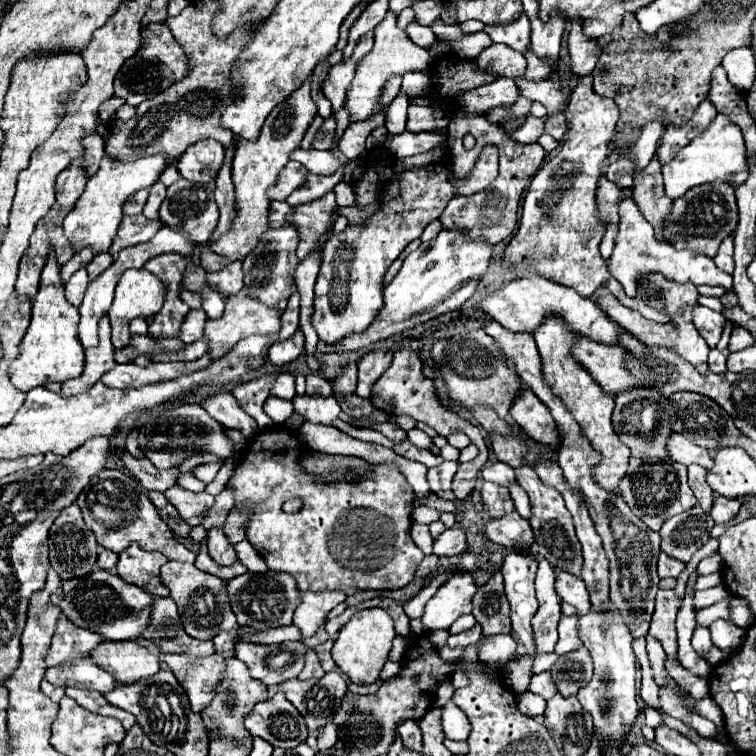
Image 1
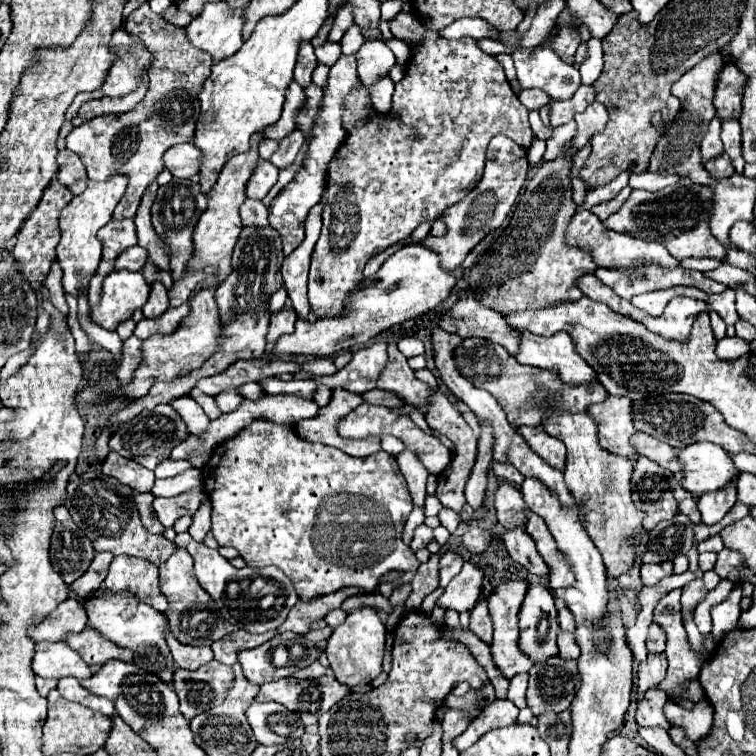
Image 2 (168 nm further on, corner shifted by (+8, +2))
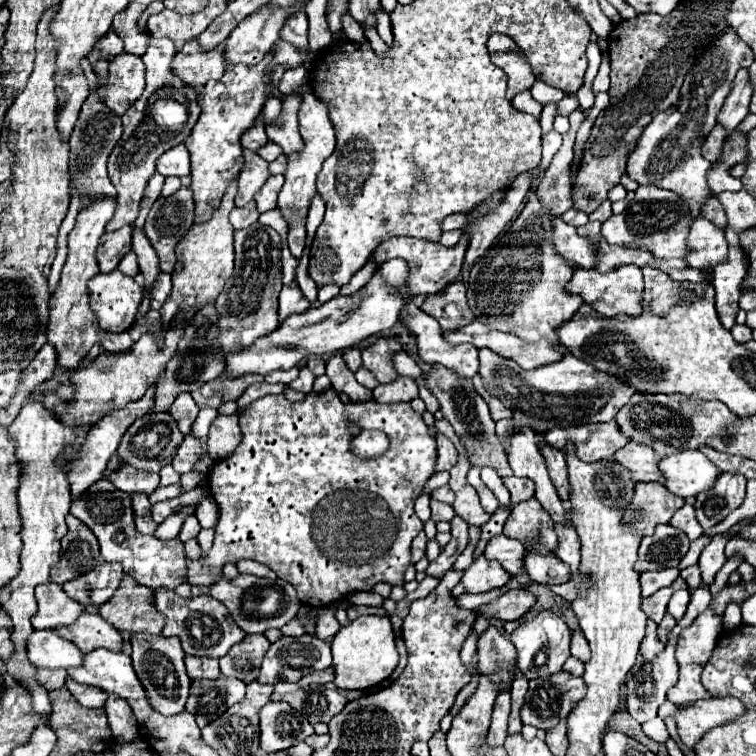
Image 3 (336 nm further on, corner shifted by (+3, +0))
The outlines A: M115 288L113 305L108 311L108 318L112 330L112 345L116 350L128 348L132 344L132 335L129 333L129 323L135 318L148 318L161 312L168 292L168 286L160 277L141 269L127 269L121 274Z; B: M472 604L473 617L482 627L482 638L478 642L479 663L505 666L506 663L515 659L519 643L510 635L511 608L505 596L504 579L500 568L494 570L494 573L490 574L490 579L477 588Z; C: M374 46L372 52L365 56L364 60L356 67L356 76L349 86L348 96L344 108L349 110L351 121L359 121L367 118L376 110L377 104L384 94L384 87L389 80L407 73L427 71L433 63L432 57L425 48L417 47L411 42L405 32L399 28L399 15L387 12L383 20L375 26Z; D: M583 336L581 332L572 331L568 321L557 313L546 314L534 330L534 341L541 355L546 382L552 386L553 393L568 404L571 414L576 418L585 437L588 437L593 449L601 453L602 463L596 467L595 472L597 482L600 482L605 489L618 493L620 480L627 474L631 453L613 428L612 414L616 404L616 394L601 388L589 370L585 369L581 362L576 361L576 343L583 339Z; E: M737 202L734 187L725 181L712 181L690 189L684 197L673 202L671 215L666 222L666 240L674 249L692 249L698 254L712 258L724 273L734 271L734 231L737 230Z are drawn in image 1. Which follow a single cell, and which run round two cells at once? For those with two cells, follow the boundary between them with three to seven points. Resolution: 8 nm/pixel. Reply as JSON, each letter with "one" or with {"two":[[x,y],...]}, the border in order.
{"A":"one","B":{"two":[[509,634],[500,633],[482,636]]},"C":"one","D":"one","E":{"two":[[732,233],[720,243],[712,258]]}}

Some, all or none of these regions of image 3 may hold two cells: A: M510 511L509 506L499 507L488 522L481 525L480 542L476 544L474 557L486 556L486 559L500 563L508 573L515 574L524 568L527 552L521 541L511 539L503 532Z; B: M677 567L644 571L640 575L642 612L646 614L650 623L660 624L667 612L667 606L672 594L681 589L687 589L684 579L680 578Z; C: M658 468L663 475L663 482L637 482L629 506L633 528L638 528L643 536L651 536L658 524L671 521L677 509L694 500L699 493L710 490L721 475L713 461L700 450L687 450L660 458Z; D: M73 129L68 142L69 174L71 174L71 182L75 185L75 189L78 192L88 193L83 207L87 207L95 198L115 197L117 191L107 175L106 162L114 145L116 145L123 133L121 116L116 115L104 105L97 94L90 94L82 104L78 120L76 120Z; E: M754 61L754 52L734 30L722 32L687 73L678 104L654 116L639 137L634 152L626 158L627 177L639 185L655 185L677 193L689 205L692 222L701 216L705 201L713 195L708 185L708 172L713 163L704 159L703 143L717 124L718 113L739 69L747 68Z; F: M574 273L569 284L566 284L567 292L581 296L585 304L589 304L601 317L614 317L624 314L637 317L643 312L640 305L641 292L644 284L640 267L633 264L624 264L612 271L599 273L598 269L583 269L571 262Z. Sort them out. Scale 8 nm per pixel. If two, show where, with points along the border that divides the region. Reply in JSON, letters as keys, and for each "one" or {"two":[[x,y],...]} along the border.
{"A":{"two":[[503,532],[495,534],[485,543],[483,554]]},"B":{"two":[[679,577],[668,586],[658,588],[650,596],[643,598]]},"C":{"two":[[662,482],[671,492],[683,497],[687,501]]},"D":"one","E":"one","F":"one"}

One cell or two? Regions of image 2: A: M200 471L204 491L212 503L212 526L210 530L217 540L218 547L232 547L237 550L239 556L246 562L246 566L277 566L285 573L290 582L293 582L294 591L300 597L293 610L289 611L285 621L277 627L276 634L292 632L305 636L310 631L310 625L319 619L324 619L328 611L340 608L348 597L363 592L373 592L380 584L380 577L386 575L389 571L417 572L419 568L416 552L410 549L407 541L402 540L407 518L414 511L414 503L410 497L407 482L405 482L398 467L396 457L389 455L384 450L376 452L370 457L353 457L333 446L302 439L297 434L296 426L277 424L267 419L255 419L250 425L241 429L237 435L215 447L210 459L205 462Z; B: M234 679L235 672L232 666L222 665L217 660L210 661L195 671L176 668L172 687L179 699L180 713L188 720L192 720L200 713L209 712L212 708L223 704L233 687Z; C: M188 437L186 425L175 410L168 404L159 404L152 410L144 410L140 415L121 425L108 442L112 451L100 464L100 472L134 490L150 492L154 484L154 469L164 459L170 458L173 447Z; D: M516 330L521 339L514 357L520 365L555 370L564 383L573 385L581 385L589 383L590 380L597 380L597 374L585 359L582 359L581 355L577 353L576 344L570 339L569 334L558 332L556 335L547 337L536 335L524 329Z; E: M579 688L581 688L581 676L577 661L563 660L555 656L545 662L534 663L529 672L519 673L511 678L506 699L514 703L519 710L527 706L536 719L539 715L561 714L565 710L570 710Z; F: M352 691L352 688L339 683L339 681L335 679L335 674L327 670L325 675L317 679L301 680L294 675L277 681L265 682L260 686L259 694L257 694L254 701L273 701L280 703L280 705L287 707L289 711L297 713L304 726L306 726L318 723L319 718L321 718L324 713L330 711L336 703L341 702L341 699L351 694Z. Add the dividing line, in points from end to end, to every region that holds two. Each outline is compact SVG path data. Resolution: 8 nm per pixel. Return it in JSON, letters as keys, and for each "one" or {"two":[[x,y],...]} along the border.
{"A":{"two":[[364,591],[359,586],[344,586],[332,593],[323,594],[308,600],[300,598]]},"B":"one","C":{"two":[[112,450],[133,461],[153,470]]},"D":"one","E":{"two":[[528,672],[524,695],[526,705]]},"F":"one"}

